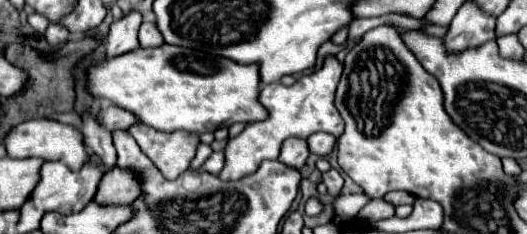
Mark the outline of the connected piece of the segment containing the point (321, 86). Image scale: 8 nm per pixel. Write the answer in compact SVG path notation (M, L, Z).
M326 56L320 70L298 78L294 86L270 84L264 86L258 100L268 110L266 120L258 120L246 124L240 136L230 138L226 144L226 166L220 172L222 180L240 180L248 174L254 174L264 160L276 160L280 154L280 146L288 138L308 138L314 132L328 132L328 134L342 134L344 120L336 112L334 106L334 92L336 84L342 74L342 64L336 56Z

